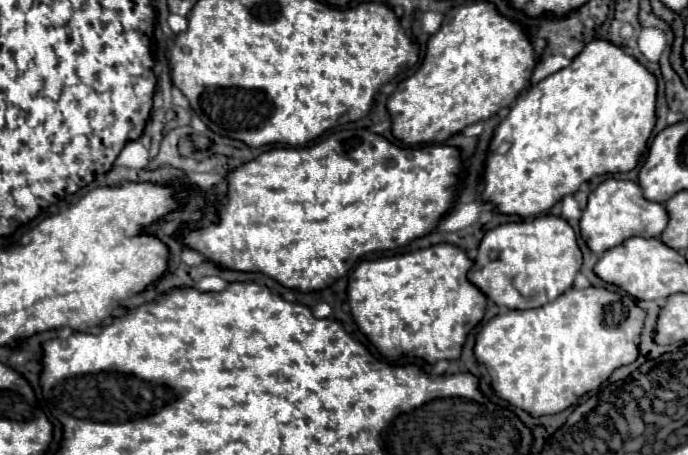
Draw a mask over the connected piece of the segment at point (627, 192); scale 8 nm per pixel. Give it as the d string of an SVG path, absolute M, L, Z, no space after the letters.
M608 178L588 196L588 204L580 218L580 236L592 252L602 254L604 250L610 250L632 236L658 238L666 224L668 214L664 206L658 202L648 202L636 182Z

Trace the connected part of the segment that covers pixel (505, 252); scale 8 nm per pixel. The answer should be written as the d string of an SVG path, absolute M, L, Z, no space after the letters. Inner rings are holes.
M544 214L522 222L506 222L486 232L468 278L496 306L526 310L544 306L568 290L580 266L582 252L570 224L564 218Z

